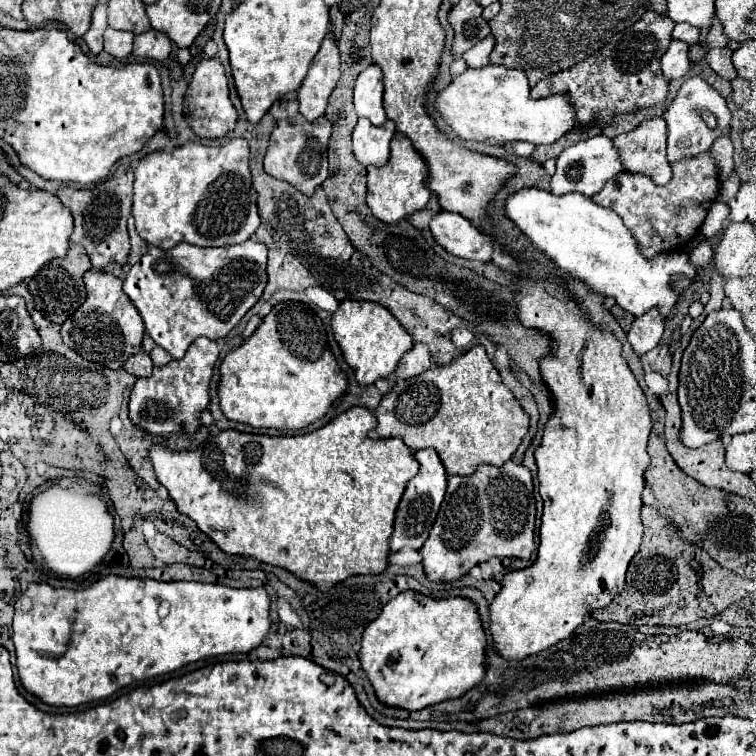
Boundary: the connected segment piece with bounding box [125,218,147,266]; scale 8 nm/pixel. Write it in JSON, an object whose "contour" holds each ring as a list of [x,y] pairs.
{"contour":[[[129,218],[129,236],[131,236],[131,252],[129,252],[129,258],[127,258],[125,264],[133,266],[143,256],[143,252],[147,252],[147,242],[135,232],[133,218]]]}

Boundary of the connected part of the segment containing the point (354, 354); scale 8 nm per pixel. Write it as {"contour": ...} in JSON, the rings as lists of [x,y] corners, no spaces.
{"contour":[[[343,300],[331,318],[335,340],[341,346],[345,362],[353,368],[355,378],[361,386],[369,386],[379,378],[393,376],[401,356],[413,346],[411,334],[393,318],[385,306],[377,302],[359,302],[359,300]]]}

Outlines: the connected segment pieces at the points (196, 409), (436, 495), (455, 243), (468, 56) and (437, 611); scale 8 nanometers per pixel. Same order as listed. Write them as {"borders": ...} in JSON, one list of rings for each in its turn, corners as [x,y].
{"borders":[[[[197,338],[181,360],[171,360],[161,368],[155,366],[149,378],[137,378],[129,398],[131,422],[151,436],[161,436],[165,440],[181,430],[185,430],[187,436],[193,438],[193,434],[201,426],[201,412],[209,406],[209,382],[217,358],[217,342],[209,338]]],[[[423,448],[423,450],[415,452],[415,458],[421,464],[421,468],[419,468],[419,474],[409,480],[407,490],[401,498],[401,504],[397,508],[395,530],[393,530],[393,536],[391,536],[391,542],[389,542],[393,552],[397,552],[405,546],[409,546],[413,550],[421,548],[421,544],[429,536],[429,530],[435,522],[435,516],[439,512],[439,506],[441,506],[441,502],[445,498],[445,490],[447,490],[447,472],[443,468],[443,462],[441,462],[439,454],[433,448]]],[[[445,212],[435,214],[429,222],[429,230],[439,246],[443,246],[449,254],[479,262],[489,262],[497,244],[493,238],[485,236],[471,222],[465,222],[461,214]]],[[[489,34],[489,36],[483,38],[481,42],[477,42],[471,50],[467,50],[467,52],[463,54],[463,60],[467,62],[469,68],[481,68],[481,66],[487,66],[487,64],[491,64],[489,54],[491,54],[493,46],[495,46],[495,40],[493,40],[493,36]]],[[[411,590],[401,592],[385,604],[383,612],[373,622],[367,624],[357,656],[379,702],[385,706],[423,710],[431,704],[459,698],[485,676],[485,634],[477,606],[467,598],[435,600]]]]}

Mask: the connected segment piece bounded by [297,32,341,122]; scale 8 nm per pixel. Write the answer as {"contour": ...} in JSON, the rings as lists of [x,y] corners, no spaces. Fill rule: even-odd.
{"contour":[[[329,32],[329,36],[323,40],[321,50],[313,58],[309,72],[299,88],[299,98],[297,98],[299,110],[309,122],[313,122],[325,114],[327,100],[329,100],[333,88],[337,86],[339,76],[341,76],[339,50],[333,40],[333,34]]]}

